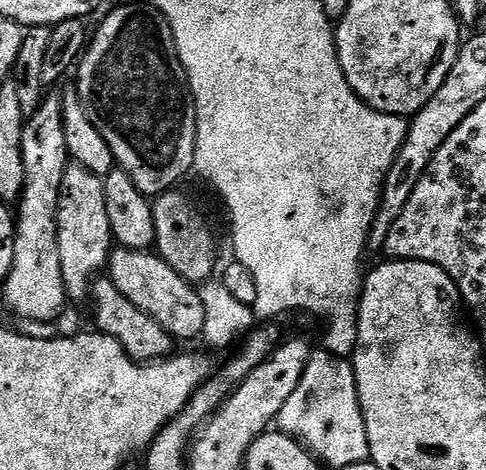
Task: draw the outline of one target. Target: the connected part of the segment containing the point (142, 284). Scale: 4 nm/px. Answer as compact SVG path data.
M113 249L108 256L106 267L107 277L112 279L114 288L134 304L134 308L142 308L150 320L158 320L162 328L172 335L173 339L199 339L206 324L206 308L202 308L199 289L193 283L187 282L159 254L146 250Z

